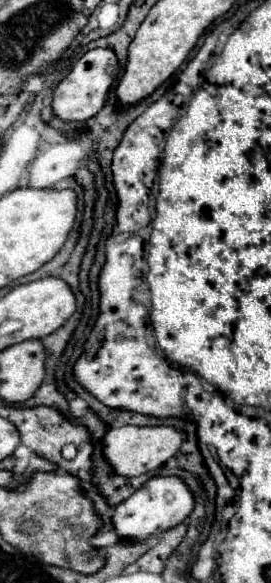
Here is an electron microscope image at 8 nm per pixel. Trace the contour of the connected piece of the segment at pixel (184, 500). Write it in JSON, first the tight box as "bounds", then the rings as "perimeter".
{"bounds":[113,476,195,542],"perimeter":[[[153,476],[133,496],[129,496],[125,502],[115,506],[115,512],[113,512],[115,532],[121,538],[131,538],[131,540],[143,542],[155,534],[161,534],[161,532],[181,524],[185,518],[189,518],[193,508],[195,508],[195,496],[181,478]]]}

